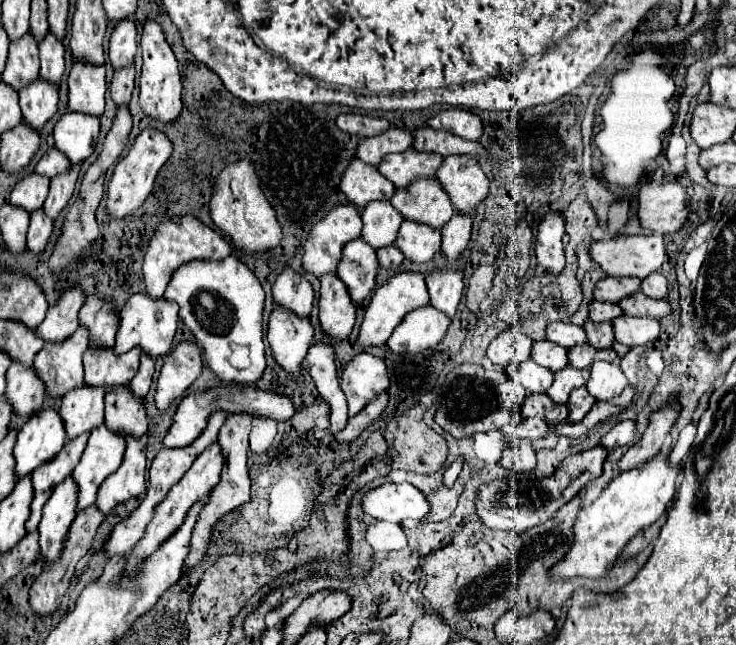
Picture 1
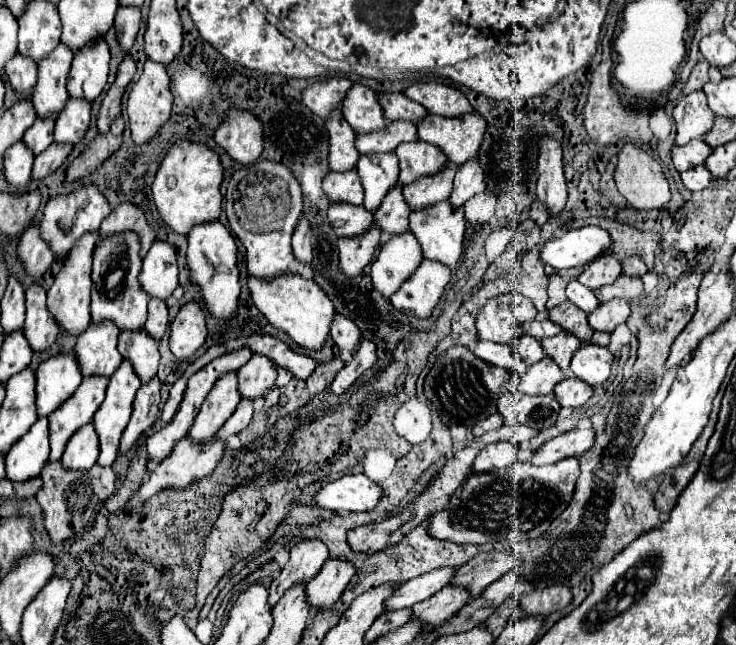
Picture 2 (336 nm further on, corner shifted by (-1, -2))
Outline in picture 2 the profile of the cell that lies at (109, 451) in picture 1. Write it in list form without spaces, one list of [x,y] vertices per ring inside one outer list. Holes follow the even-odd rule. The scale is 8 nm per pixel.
[[[122,359],[122,363],[118,365],[118,369],[112,373],[110,377],[110,385],[106,389],[106,399],[104,403],[100,405],[100,409],[96,411],[94,415],[94,429],[100,437],[100,457],[98,457],[98,463],[108,467],[114,463],[116,455],[118,455],[118,445],[120,445],[120,437],[122,437],[122,431],[130,419],[130,411],[132,411],[132,401],[134,401],[134,395],[138,391],[138,387],[142,385],[140,377],[134,373],[134,367],[128,359]]]

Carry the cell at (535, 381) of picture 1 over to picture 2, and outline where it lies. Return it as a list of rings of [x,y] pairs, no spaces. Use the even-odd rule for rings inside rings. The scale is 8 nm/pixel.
[[[478,339],[476,347],[474,347],[474,355],[480,357],[482,361],[490,363],[490,365],[504,367],[508,371],[512,371],[514,365],[518,363],[518,357],[516,357],[514,349],[510,345],[504,345],[504,343],[492,343],[492,341]]]

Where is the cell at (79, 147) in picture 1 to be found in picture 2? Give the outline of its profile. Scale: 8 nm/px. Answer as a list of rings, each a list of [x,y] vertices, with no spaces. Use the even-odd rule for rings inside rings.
[[[98,39],[78,49],[68,75],[70,97],[84,97],[94,101],[106,85],[108,61],[110,61],[110,47],[106,39]]]

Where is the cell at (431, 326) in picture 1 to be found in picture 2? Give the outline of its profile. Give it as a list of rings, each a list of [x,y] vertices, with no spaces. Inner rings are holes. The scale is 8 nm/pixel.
[[[422,259],[416,271],[390,295],[390,303],[406,315],[428,317],[450,281],[450,269],[438,261]]]

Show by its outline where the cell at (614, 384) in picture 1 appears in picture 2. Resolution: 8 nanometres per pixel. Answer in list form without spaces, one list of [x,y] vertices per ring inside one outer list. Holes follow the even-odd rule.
[[[582,343],[572,355],[570,369],[590,387],[598,387],[610,377],[612,359],[614,355],[606,347],[596,343]]]

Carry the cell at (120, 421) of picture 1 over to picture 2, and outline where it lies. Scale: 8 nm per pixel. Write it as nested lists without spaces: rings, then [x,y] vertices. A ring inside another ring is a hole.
[[[146,329],[140,331],[122,331],[118,337],[118,351],[122,357],[130,359],[134,365],[136,375],[140,375],[142,383],[150,379],[150,375],[156,375],[160,353],[158,353],[160,339],[154,339],[148,335]]]

